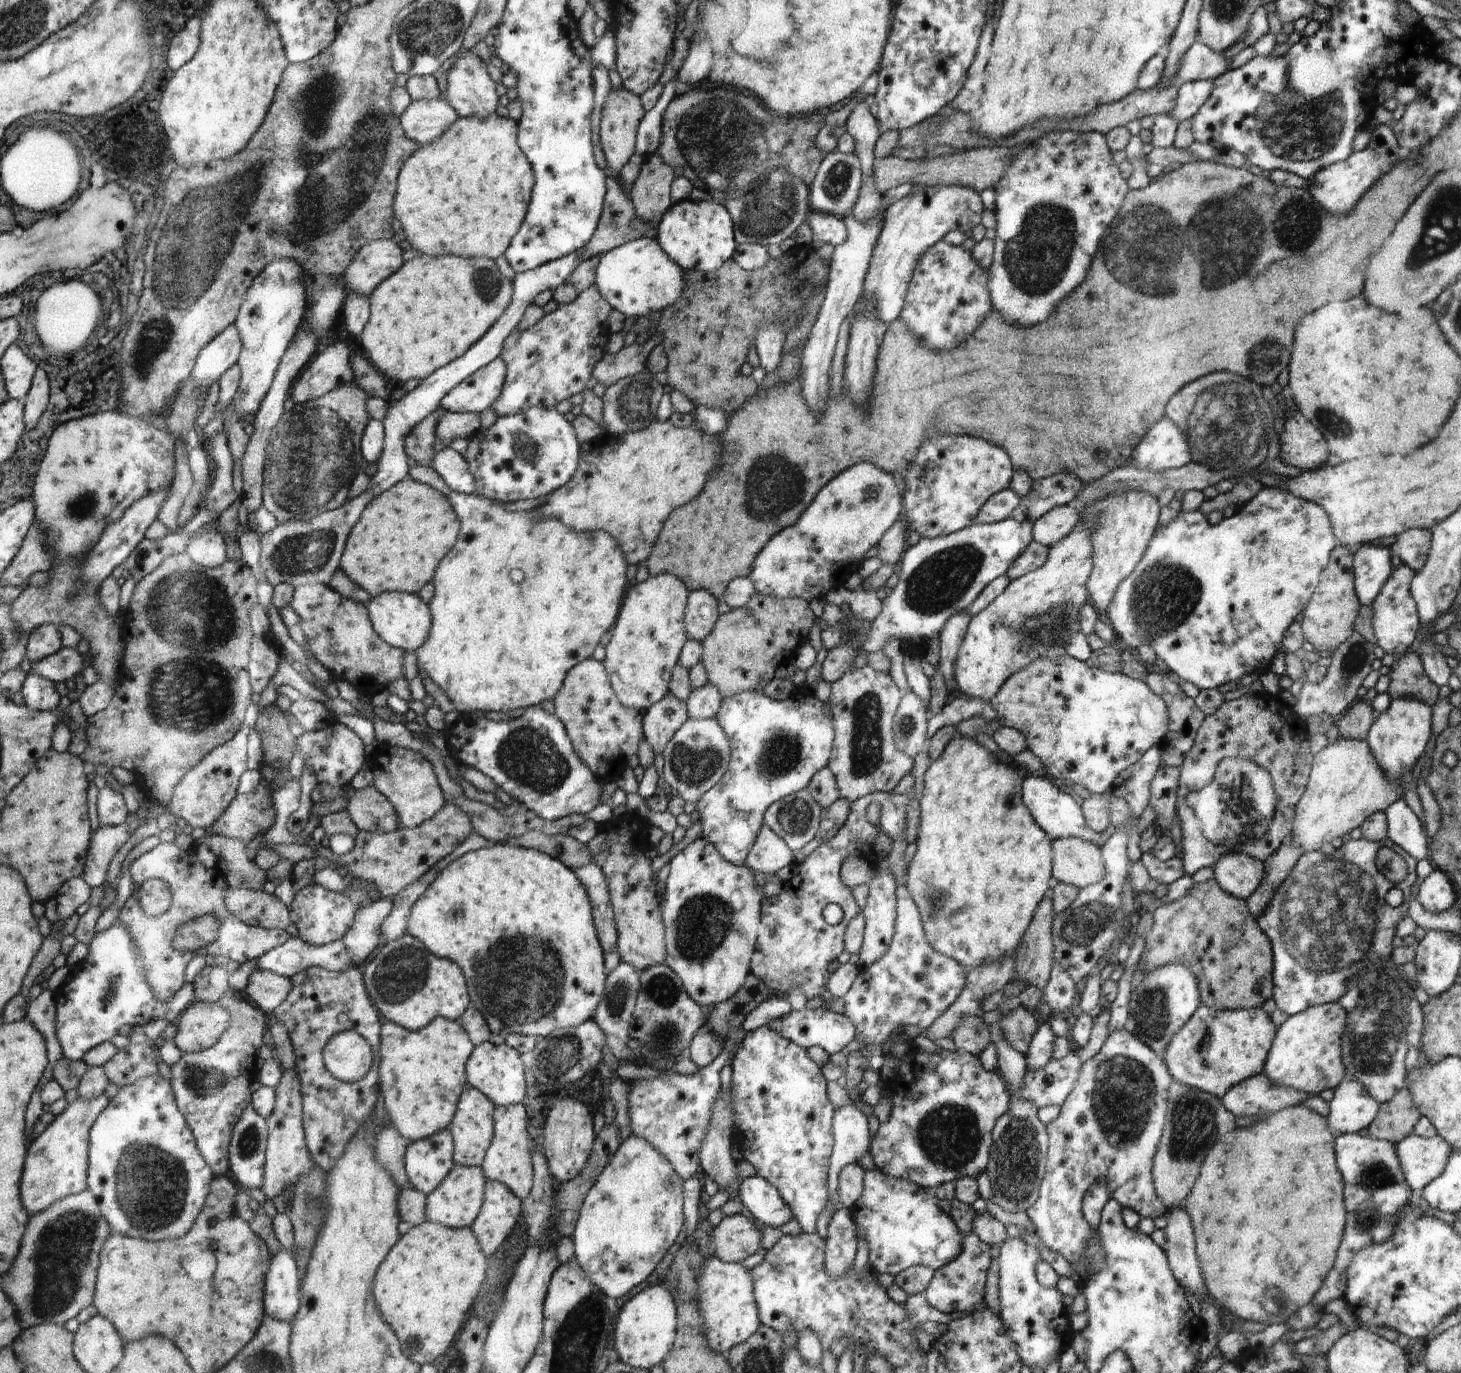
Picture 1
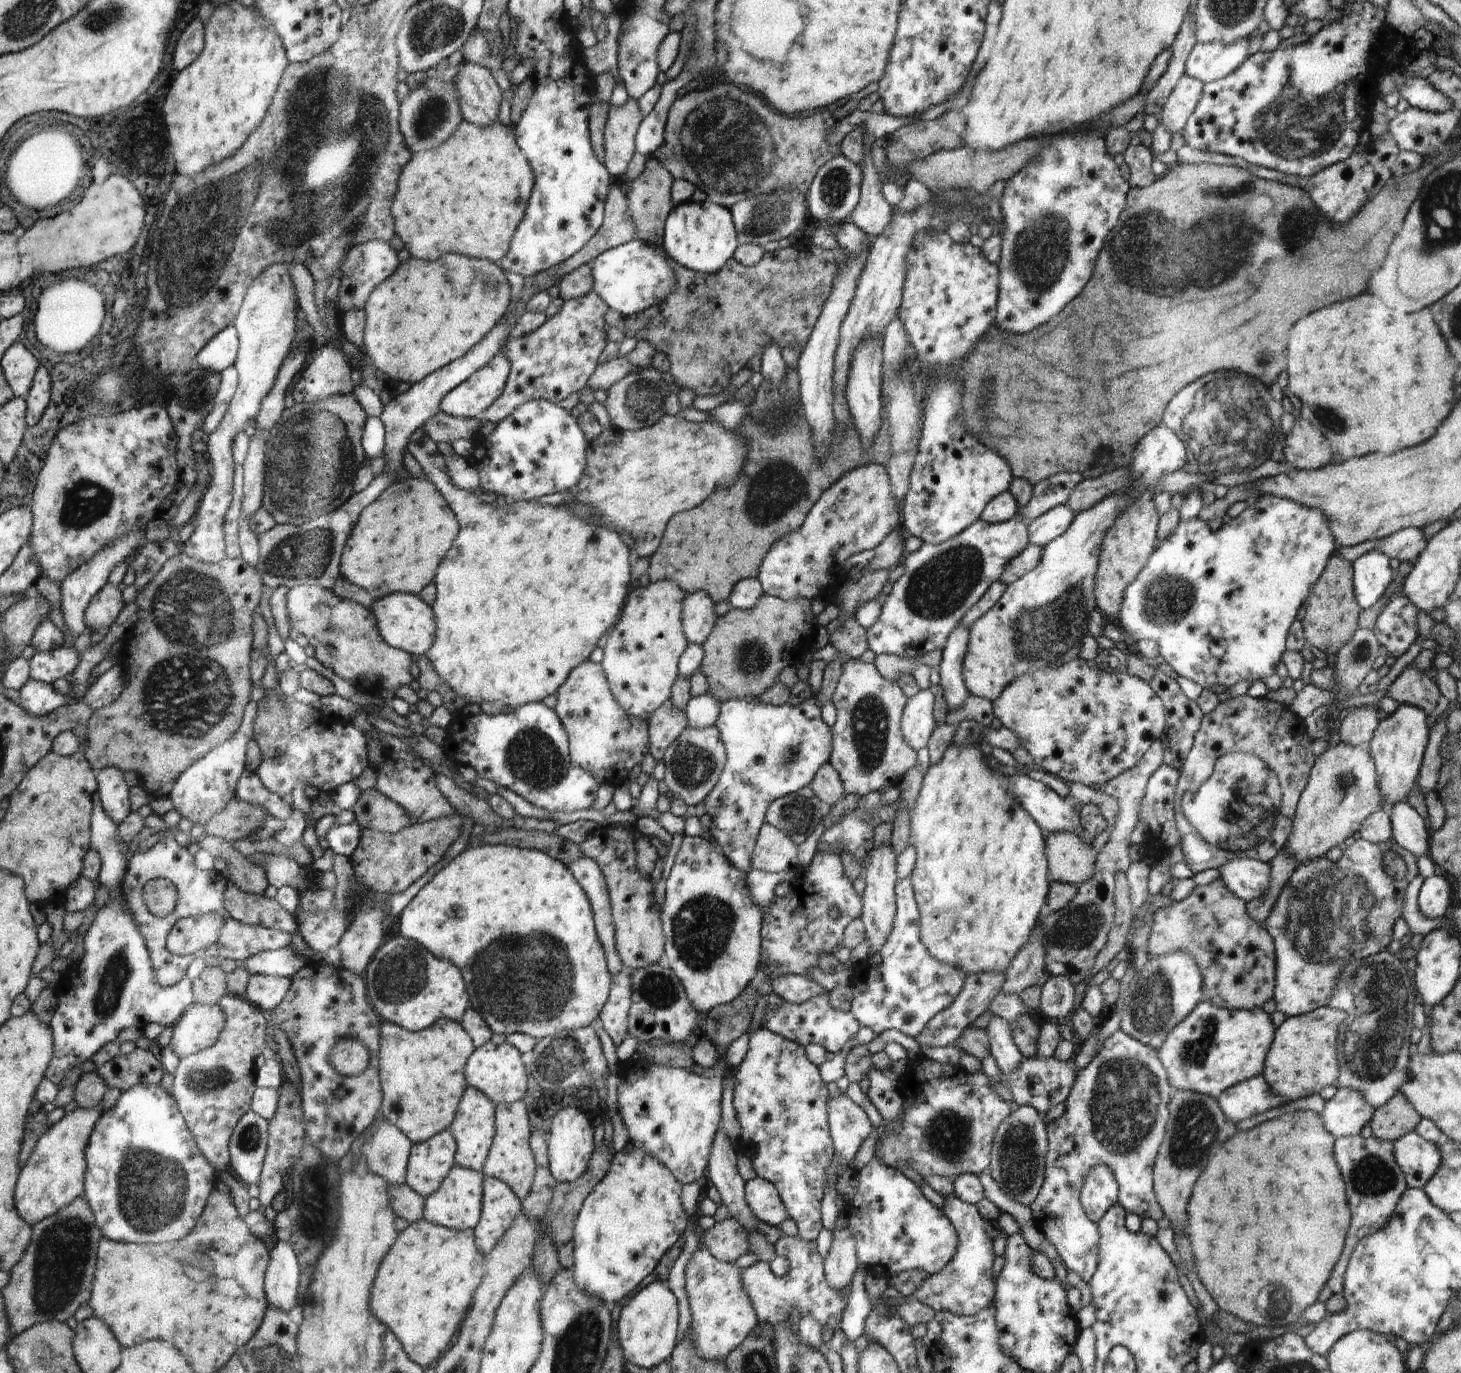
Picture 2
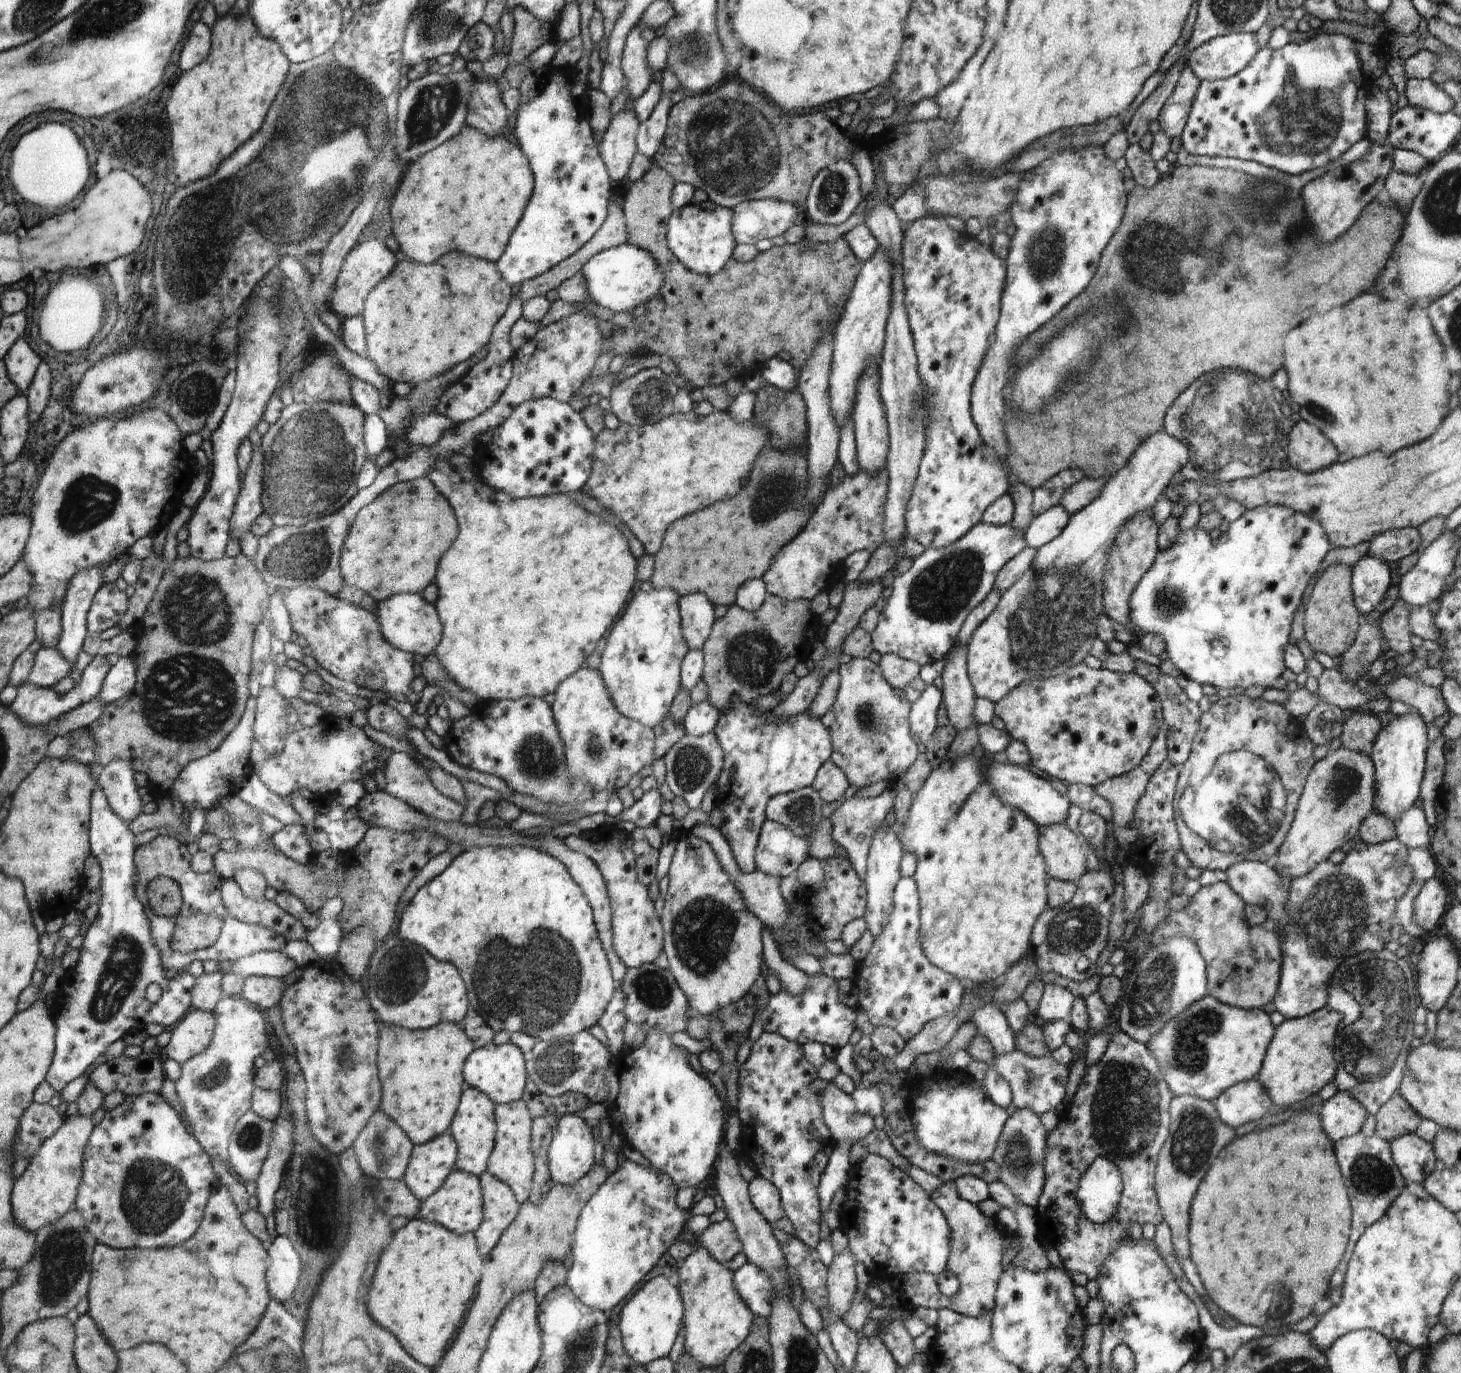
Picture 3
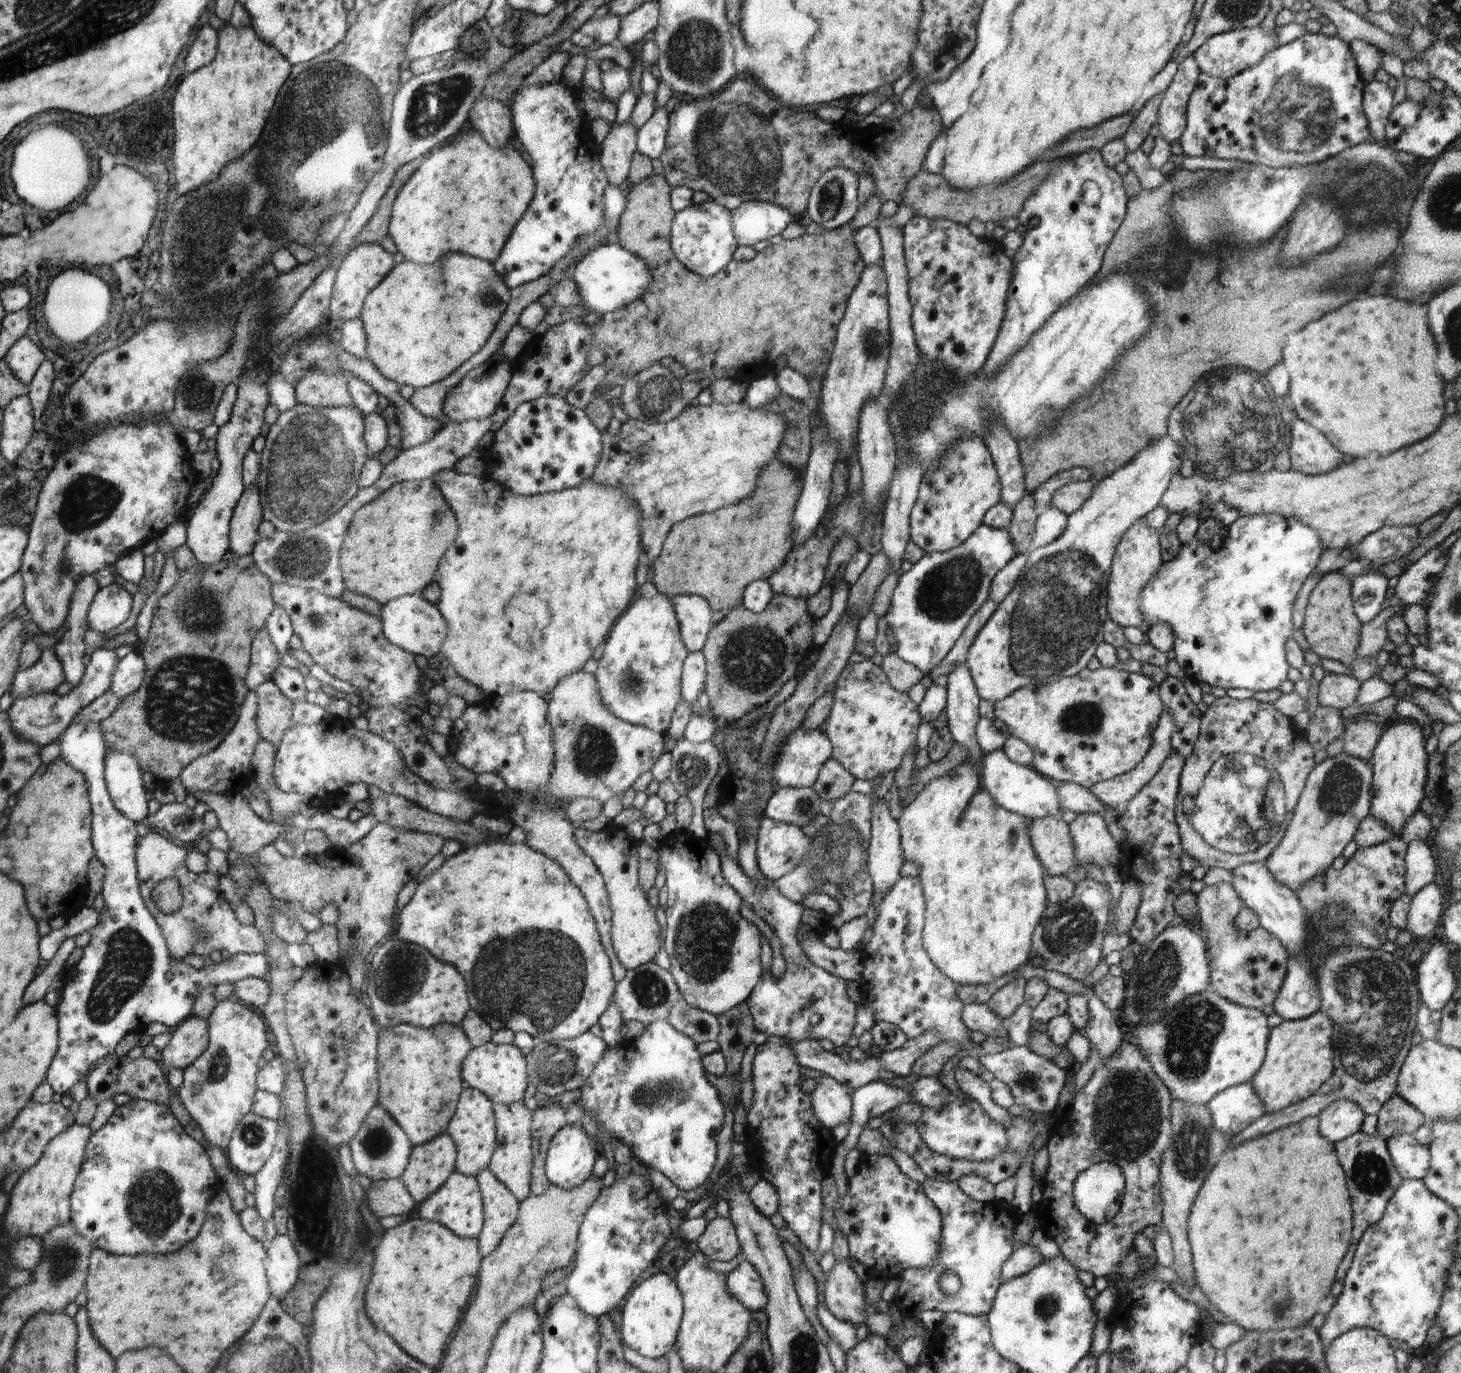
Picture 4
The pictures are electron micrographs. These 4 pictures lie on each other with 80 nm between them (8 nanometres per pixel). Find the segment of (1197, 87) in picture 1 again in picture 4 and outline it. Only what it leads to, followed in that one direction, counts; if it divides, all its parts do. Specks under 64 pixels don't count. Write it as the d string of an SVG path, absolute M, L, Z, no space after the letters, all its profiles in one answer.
M1194 55L1180 61L1177 72L1163 92L1158 111L1161 135L1171 144L1178 140L1187 126L1187 104L1196 88L1200 69Z

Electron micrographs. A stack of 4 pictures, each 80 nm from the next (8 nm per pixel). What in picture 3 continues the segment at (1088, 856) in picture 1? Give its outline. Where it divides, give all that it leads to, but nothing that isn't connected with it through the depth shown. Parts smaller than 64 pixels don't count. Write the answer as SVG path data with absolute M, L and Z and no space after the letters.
M1062 823L1049 827L1038 826L1039 849L1047 859L1048 876L1053 879L1078 883L1087 871L1086 848L1076 833Z

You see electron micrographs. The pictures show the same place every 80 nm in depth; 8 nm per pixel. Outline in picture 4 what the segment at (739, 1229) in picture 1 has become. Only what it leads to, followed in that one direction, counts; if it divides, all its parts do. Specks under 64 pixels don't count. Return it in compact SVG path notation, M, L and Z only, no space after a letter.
M718 1216L707 1224L696 1240L698 1254L710 1260L732 1260L740 1254L739 1238L736 1238L730 1218Z

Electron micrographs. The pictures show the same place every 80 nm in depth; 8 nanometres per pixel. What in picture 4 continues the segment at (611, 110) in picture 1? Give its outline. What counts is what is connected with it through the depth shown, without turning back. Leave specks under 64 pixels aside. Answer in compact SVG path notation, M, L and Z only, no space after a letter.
M628 120L625 123L614 123L609 128L610 132L601 141L600 156L604 172L607 173L607 180L612 187L622 187L627 184L630 178L631 163L634 162L634 151L638 151L638 130Z

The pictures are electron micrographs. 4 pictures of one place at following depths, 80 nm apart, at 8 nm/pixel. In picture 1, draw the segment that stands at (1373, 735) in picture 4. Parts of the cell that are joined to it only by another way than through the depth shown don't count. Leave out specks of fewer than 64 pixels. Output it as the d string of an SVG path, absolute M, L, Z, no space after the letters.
M1358 699L1351 707L1337 718L1335 725L1339 728L1340 736L1347 739L1365 739L1375 721L1373 708L1369 702Z

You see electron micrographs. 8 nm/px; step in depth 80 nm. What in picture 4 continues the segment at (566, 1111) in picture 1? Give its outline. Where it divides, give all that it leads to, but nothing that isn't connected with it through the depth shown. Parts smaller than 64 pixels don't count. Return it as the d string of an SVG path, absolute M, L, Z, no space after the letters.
M576 1123L556 1132L547 1151L546 1173L552 1185L565 1189L578 1187L592 1174L596 1146Z

